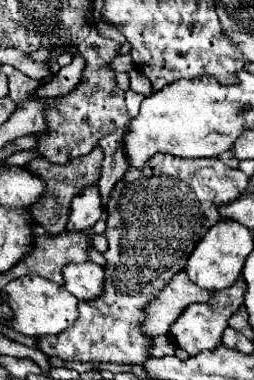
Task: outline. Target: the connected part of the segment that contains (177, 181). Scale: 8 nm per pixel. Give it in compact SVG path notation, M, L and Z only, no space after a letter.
M164 154L164 178L144 176L142 170L130 168L124 174L124 180L116 184L110 192L110 200L106 204L106 240L108 250L106 258L106 274L104 274L104 292L96 300L80 302L80 316L68 332L60 332L60 336L44 336L40 338L40 350L46 356L58 356L62 360L76 362L116 362L116 364L142 364L148 360L152 350L152 336L144 336L140 328L140 320L144 320L144 304L150 304L160 288L186 268L188 256L194 252L196 244L204 238L204 234L220 220L218 206L228 204L228 166L218 158L202 160L202 172L192 172L188 160L180 160Z

